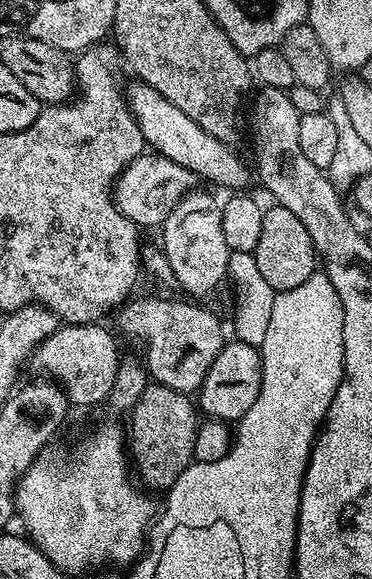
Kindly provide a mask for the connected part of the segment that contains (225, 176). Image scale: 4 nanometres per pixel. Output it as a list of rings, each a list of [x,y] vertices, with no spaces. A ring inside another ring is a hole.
[[[133,82],[137,84],[128,85],[127,99],[129,109],[133,111],[133,116],[137,120],[146,145],[152,151],[161,156],[171,158],[171,162],[179,162],[179,166],[189,169],[194,177],[210,180],[213,184],[218,184],[221,188],[233,188],[229,190],[245,190],[251,180],[251,168],[241,161],[241,156],[236,151],[236,147],[219,142],[199,122],[191,122],[175,102],[167,102],[159,90],[155,90],[150,84],[144,82]]]

